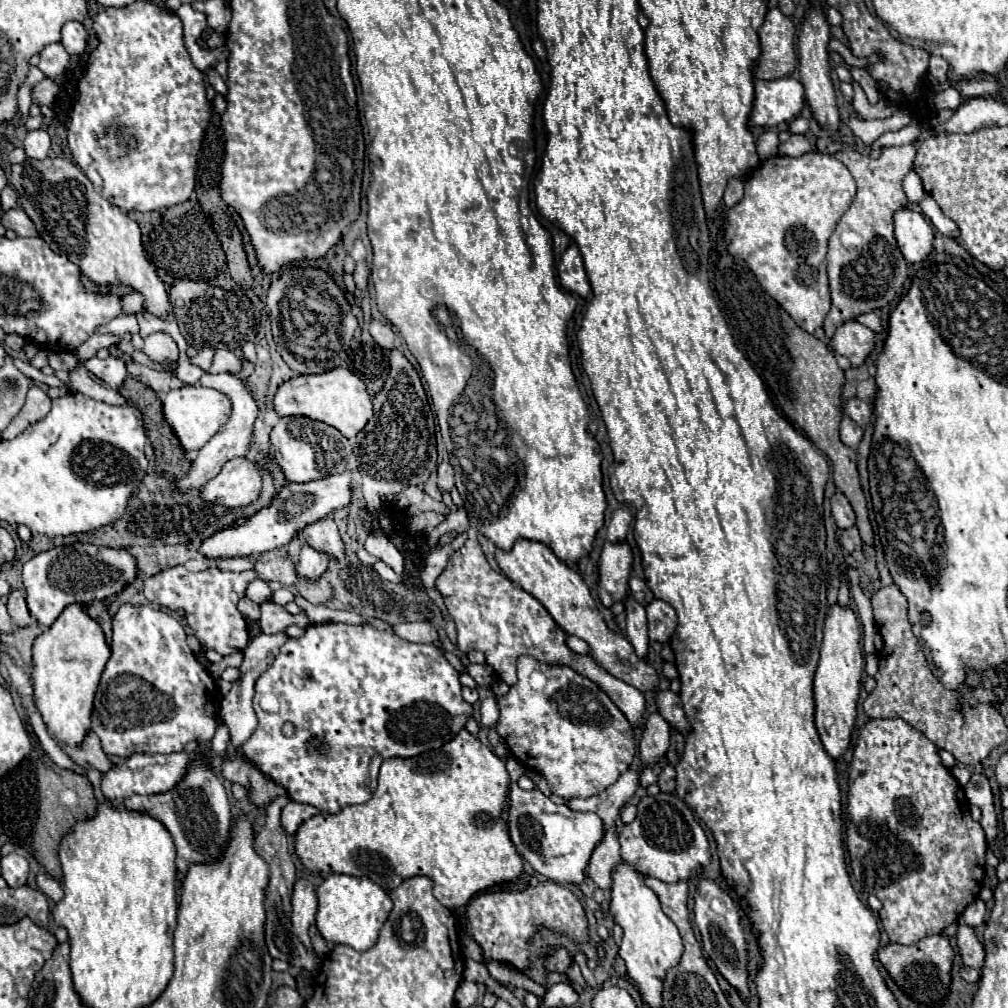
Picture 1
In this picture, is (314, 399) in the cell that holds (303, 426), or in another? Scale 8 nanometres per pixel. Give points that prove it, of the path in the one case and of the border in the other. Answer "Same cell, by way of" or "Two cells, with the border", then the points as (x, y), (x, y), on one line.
Two cells, with the border (281, 417), (303, 416), (309, 417), (309, 419), (316, 419), (327, 425), (332, 425), (337, 431), (340, 431), (346, 438), (351, 440)

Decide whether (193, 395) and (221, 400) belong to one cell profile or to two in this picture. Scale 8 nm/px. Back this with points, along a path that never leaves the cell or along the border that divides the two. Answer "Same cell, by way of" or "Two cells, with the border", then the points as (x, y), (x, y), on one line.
Same cell, by way of (207, 395)

